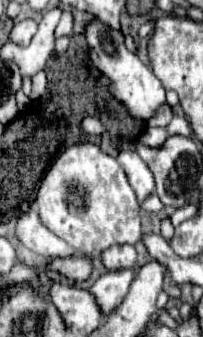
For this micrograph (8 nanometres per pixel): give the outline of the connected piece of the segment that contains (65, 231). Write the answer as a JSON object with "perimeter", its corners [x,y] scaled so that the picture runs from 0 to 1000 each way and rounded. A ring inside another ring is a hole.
{"perimeter":[[[458,421],[340,433],[232,504],[172,582],[202,659],[419,760],[488,760],[557,724],[675,724],[695,706],[685,599],[596,487]]]}

